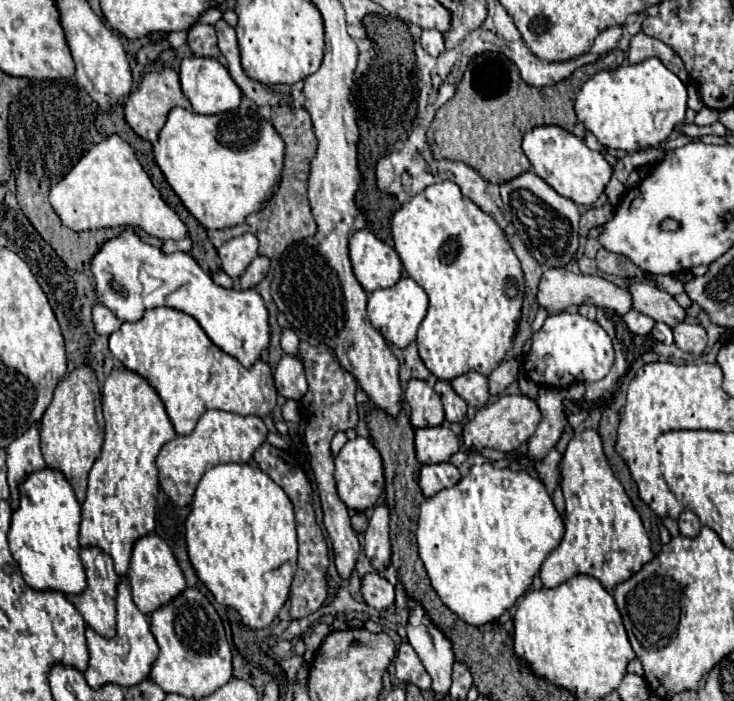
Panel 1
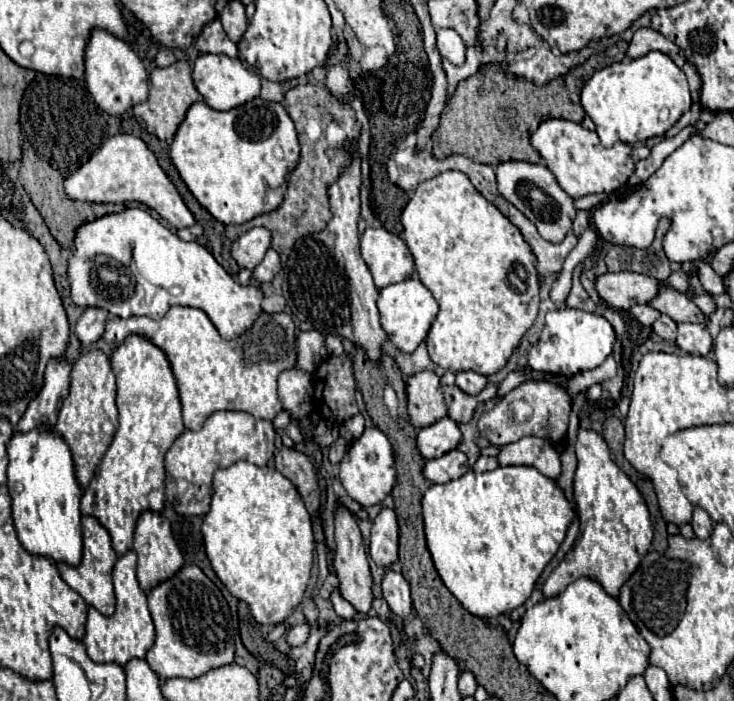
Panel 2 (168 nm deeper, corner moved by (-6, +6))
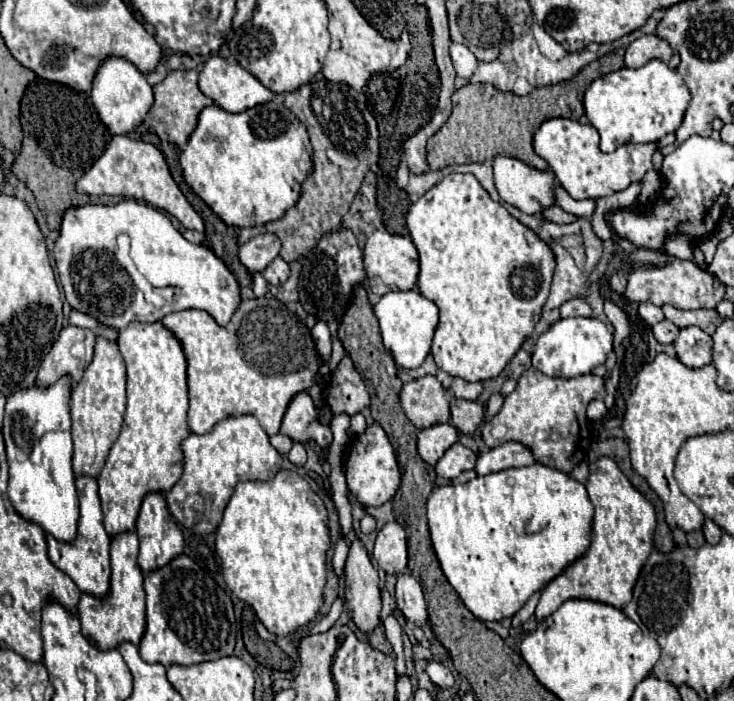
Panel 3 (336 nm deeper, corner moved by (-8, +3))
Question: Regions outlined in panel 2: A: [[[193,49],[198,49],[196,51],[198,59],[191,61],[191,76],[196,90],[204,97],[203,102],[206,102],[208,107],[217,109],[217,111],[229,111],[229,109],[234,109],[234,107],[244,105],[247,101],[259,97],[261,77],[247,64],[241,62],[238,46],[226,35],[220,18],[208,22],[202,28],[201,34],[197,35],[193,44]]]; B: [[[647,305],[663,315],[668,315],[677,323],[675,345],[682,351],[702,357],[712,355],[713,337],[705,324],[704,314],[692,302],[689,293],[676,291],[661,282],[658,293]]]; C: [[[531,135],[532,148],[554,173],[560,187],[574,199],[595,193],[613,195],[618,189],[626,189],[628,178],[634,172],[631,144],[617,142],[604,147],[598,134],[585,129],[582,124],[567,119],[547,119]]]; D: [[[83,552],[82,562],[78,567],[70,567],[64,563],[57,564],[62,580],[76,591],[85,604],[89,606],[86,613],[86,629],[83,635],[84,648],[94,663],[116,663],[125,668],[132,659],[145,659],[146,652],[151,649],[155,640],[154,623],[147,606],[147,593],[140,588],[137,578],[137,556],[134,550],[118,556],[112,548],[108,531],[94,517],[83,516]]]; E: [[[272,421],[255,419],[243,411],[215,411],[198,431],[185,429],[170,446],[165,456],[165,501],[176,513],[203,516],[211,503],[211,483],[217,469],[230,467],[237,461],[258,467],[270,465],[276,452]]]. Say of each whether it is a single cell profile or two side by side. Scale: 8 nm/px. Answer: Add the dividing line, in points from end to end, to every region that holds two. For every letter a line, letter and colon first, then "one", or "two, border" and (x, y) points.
A: two, border (198, 54), (222, 53), (239, 57)
B: two, border (677, 323), (682, 321), (704, 323)
C: one
D: two, border (118, 556), (111, 570), (114, 591), (113, 613), (104, 615), (96, 608), (89, 608)
E: one

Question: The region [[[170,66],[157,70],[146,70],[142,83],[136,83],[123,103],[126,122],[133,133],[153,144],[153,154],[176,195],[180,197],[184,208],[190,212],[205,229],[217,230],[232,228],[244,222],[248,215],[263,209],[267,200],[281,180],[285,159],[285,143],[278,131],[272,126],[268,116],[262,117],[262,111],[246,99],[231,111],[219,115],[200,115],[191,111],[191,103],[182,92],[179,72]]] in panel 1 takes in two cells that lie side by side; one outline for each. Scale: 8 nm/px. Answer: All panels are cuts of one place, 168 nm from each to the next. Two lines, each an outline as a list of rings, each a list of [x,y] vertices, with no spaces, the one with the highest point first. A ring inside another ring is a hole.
[[[167,66],[161,71],[146,70],[148,73],[144,75],[142,83],[140,85],[136,83],[134,89],[131,90],[123,103],[125,119],[134,131],[133,133],[153,145],[157,142],[160,130],[163,129],[168,114],[174,107],[191,110],[191,103],[186,99],[181,89],[178,69],[176,67],[174,69],[169,68],[170,66]]]
[[[246,99],[236,109],[219,115],[200,115],[183,107],[174,107],[160,130],[153,146],[156,164],[164,174],[165,181],[182,200],[187,212],[207,230],[240,225],[248,215],[263,209],[281,180],[285,143],[268,116],[262,117],[260,113],[262,111]]]

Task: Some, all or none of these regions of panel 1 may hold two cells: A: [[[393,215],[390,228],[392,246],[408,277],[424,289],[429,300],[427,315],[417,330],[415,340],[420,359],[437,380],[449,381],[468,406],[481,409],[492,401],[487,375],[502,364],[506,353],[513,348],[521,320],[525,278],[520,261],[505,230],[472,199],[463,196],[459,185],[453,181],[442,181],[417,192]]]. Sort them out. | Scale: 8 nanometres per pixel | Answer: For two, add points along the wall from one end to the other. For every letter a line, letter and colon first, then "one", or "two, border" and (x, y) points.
A: two, border (486, 376), (475, 370), (468, 370), (449, 381)

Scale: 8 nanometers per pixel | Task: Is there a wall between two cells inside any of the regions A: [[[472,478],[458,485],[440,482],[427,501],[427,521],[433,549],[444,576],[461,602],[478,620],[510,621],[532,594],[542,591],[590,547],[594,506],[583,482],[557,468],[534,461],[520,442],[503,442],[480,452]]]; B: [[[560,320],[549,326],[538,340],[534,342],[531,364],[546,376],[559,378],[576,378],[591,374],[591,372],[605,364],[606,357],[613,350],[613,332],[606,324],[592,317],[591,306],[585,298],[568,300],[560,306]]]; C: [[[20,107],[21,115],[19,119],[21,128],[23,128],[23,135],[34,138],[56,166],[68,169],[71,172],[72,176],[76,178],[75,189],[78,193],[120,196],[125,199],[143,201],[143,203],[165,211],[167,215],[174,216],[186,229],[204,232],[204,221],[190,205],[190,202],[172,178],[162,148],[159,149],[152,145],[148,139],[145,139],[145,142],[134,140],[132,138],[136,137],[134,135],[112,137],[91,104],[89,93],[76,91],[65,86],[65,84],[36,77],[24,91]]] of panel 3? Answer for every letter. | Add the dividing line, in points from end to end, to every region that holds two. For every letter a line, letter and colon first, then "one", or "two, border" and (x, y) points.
A: two, border (534, 461), (528, 465), (506, 467), (485, 475), (474, 476)
B: two, border (591, 317), (571, 316), (560, 319)
C: two, border (113, 137), (106, 144), (101, 154), (76, 182)

